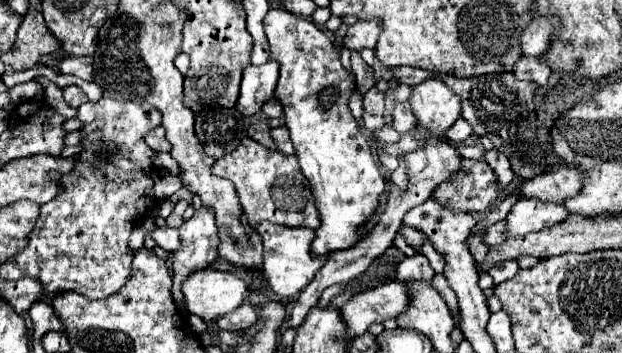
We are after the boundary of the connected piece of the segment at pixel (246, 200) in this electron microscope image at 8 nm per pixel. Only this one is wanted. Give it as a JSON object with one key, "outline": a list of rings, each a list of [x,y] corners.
{"outline":[[[242,138],[234,152],[218,158],[212,164],[212,172],[216,176],[232,180],[242,206],[244,220],[252,228],[256,228],[262,220],[272,220],[284,226],[320,226],[320,214],[312,196],[310,182],[302,174],[296,156],[286,156],[276,150],[264,148],[252,138]]]}

